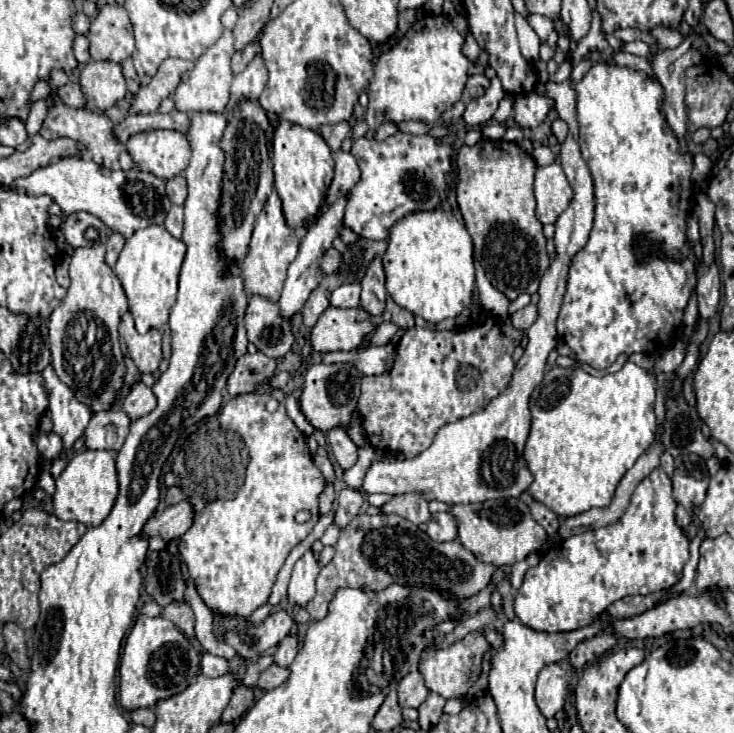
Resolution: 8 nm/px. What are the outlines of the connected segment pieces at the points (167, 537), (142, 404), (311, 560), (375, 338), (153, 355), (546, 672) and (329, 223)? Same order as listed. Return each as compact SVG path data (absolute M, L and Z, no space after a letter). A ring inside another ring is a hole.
M188 499L166 507L162 513L156 513L152 521L144 527L146 537L160 535L164 541L172 541L176 537L182 537L194 523L194 507Z
M138 381L130 395L124 399L122 403L122 411L130 417L130 419L138 419L142 415L148 415L152 409L156 407L156 397L152 393L150 387L146 387L142 381Z
M308 549L292 569L292 579L288 585L288 599L292 605L306 605L316 595L314 581L318 573L320 573L318 559L314 557L314 551Z
M380 323L372 333L372 343L374 345L386 345L396 331L398 331L398 327L394 323Z
M126 311L120 321L120 337L126 341L128 355L136 361L140 373L154 373L158 369L158 363L162 359L162 333L158 329L140 335L134 329L132 315Z
M550 663L540 671L536 681L536 703L544 717L554 717L563 710L568 683L568 675L558 663Z
M342 197L340 201L336 201L336 205L332 205L332 209L328 209L328 213L324 213L324 217L320 217L320 225L316 225L316 229L310 229L310 231L306 233L306 237L302 239L298 257L296 257L296 259L290 263L290 267L288 267L288 279L286 279L286 283L284 283L286 287L282 289L282 297L280 297L280 301L278 301L278 309L280 309L280 315L282 315L284 319L290 321L292 315L298 313L298 311L304 307L304 303L306 303L310 291L322 281L324 273L322 273L322 271L316 273L316 265L320 265L320 257L322 257L324 249L330 249L330 247L332 247L332 239L338 237L338 233L340 233L342 217L344 217L344 205L346 205L346 197Z

